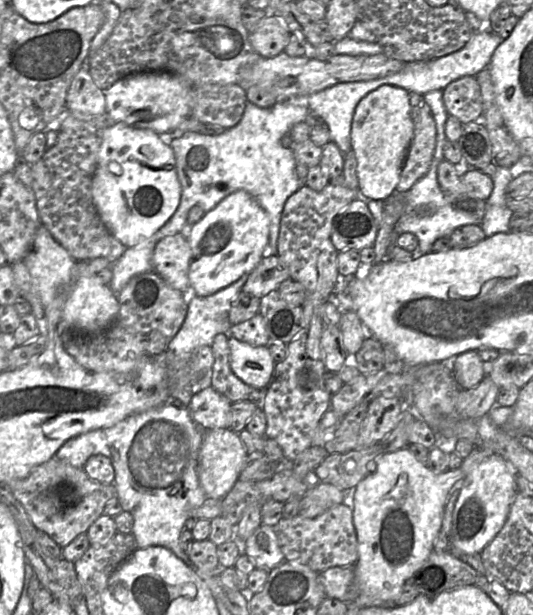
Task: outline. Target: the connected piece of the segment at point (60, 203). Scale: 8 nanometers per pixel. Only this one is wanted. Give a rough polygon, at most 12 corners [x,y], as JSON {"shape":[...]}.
{"shape":[[65,113],[31,164],[41,223],[77,262],[126,249],[91,192],[107,113]]}

